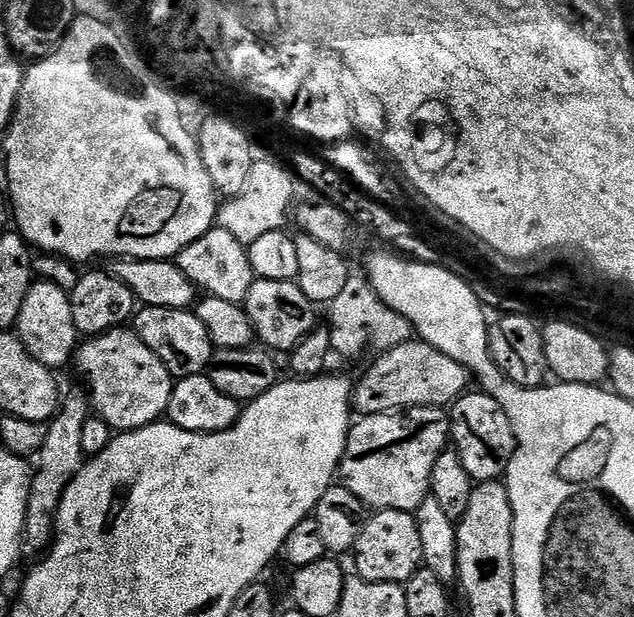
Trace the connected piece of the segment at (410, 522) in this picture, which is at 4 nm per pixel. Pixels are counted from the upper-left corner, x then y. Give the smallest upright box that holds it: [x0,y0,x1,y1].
[354,509,424,584]

